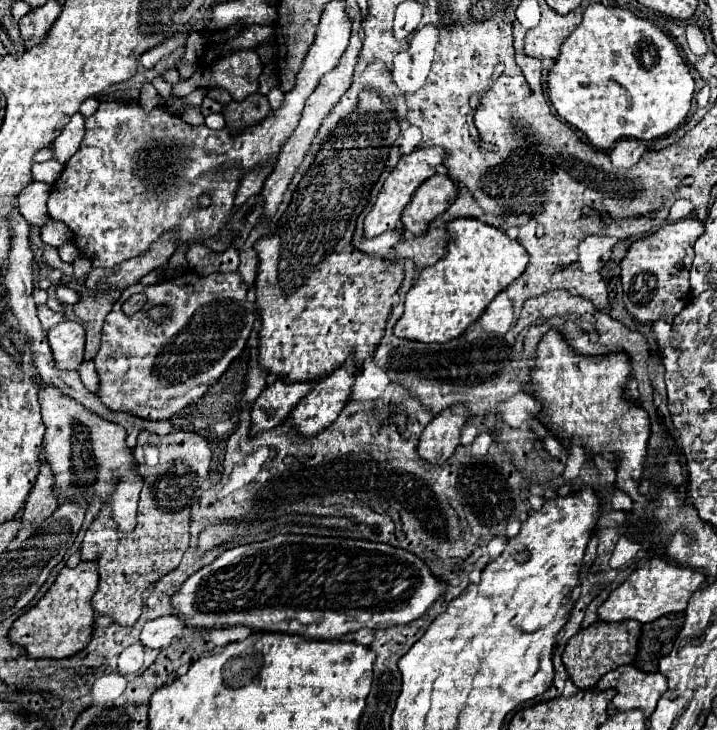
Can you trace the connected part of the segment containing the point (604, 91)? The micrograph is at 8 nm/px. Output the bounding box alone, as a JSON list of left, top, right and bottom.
[547,4,693,150]

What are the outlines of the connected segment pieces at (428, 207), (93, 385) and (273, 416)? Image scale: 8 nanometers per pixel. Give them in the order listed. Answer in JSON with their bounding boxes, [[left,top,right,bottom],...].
[[401,174,457,236],[79,362,99,394],[251,380,313,434]]

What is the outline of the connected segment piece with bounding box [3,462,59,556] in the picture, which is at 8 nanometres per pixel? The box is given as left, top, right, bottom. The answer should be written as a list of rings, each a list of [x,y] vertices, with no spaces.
[[[41,462],[37,482],[23,508],[21,534],[17,534],[17,538],[9,544],[9,550],[3,556],[7,556],[11,550],[17,550],[17,546],[21,546],[21,542],[25,542],[25,538],[35,534],[35,530],[57,510],[59,502],[57,502],[57,494],[53,492],[53,486],[55,486],[55,478],[53,478],[51,466],[47,462]]]

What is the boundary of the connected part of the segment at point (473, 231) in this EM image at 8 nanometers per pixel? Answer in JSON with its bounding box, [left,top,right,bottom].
[393,218,529,344]

